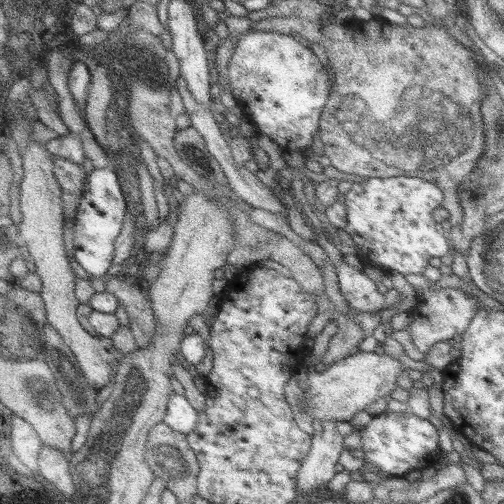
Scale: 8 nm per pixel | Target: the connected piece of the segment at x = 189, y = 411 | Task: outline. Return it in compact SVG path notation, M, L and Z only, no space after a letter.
M171 392L165 408L165 414L161 419L165 426L184 435L195 430L198 412L193 410L191 404L183 396Z

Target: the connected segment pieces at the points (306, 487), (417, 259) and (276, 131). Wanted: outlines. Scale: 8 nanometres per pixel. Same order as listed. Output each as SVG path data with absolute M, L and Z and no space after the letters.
M323 422L320 425L321 433L310 437L309 450L296 472L296 491L303 496L319 492L331 480L343 450L343 437L337 433L335 423Z
M393 175L389 178L366 178L362 181L353 180L349 190L343 195L345 208L345 227L338 229L340 236L351 238L355 244L355 255L364 266L373 267L390 273L421 275L429 260L447 255L450 248L441 225L432 217L432 212L440 207L441 189L432 182L416 176Z
M249 30L239 35L226 70L230 93L259 134L275 142L281 153L303 152L311 145L313 134L318 133L318 118L327 102L331 80L310 49L295 41L291 34Z

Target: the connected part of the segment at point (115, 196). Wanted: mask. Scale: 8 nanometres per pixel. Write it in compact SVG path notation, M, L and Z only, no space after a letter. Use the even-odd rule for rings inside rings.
M112 168L93 169L86 176L87 192L82 194L73 218L73 258L90 277L103 278L113 259L113 241L119 234L126 202Z

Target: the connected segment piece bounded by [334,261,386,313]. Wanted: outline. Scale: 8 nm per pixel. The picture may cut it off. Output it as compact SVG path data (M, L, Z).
M343 261L334 267L339 293L349 308L353 308L356 313L376 313L386 308L384 297L379 294L375 282L371 282L361 271L347 266Z

